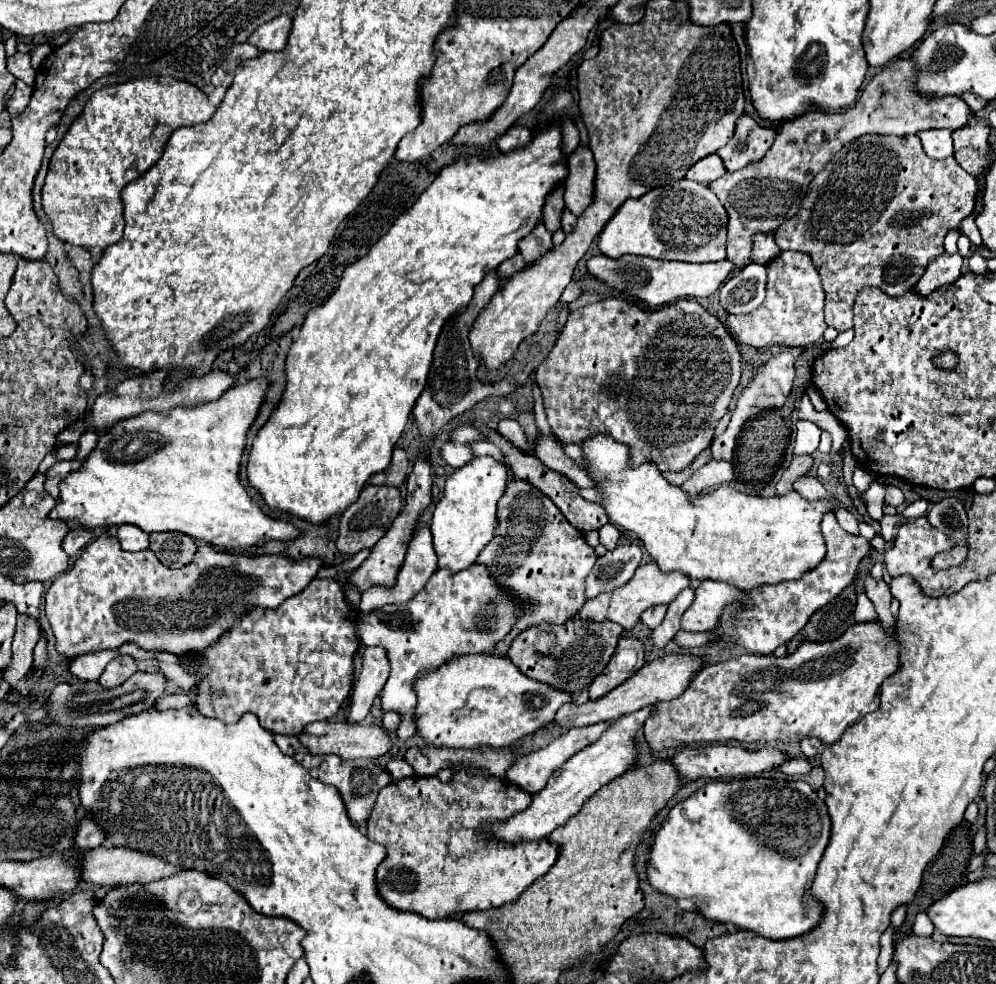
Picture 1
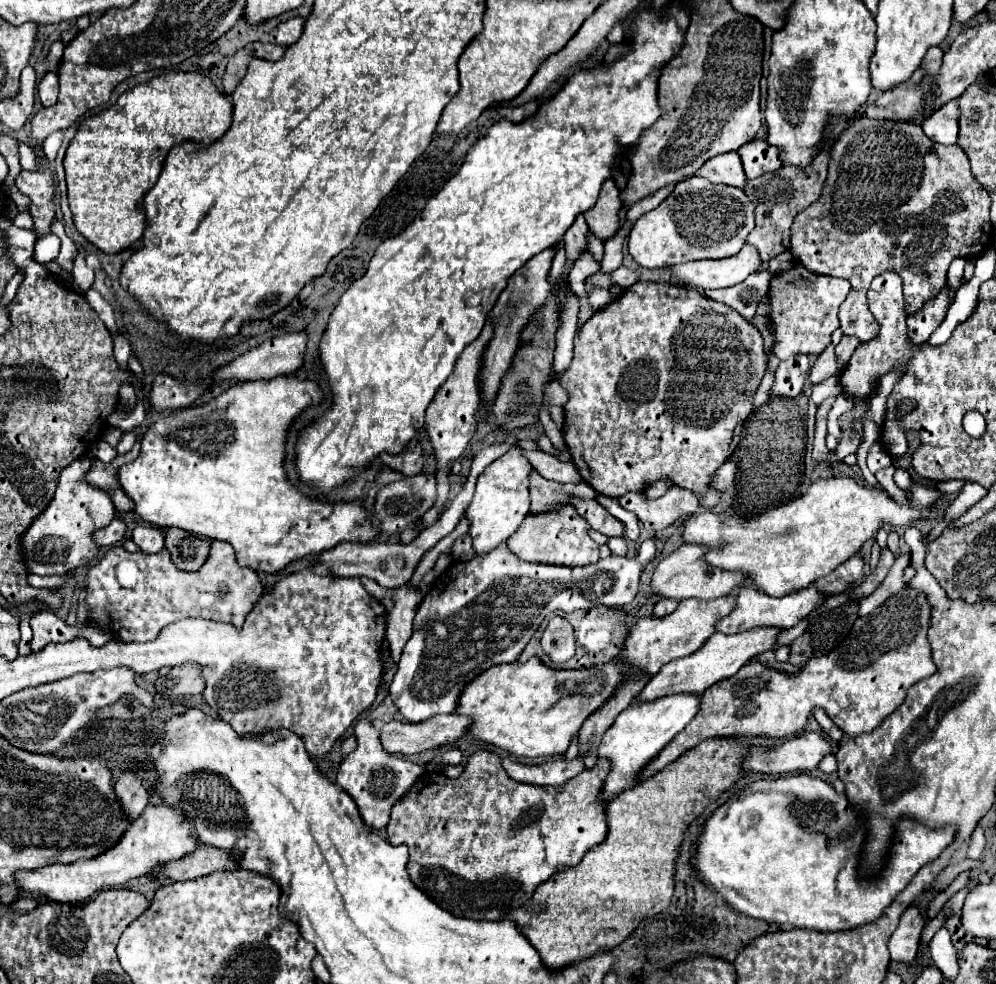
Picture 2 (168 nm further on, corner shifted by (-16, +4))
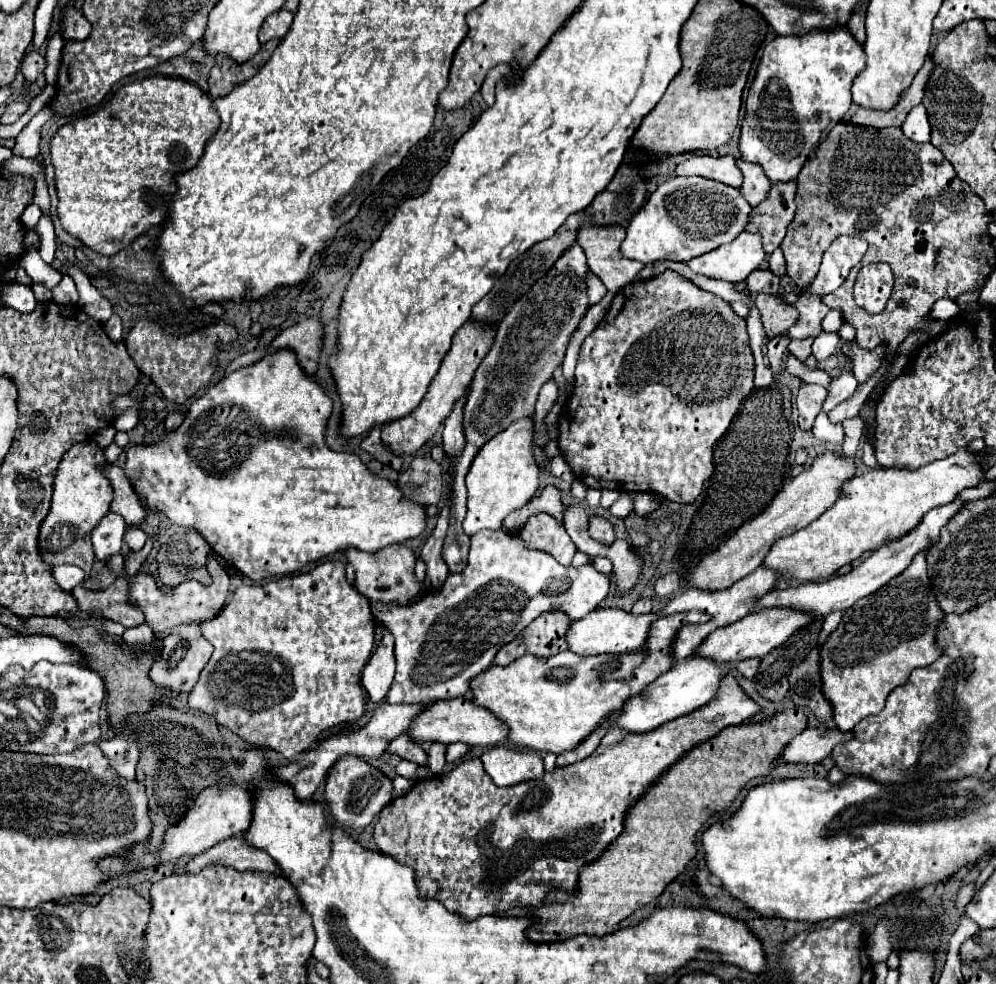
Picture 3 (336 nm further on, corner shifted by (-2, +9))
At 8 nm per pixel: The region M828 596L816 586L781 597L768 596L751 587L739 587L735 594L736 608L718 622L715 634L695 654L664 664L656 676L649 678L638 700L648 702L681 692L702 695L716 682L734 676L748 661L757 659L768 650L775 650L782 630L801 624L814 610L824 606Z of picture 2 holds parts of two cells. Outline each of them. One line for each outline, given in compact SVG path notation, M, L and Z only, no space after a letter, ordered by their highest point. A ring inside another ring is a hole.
M809 586L803 590L781 597L768 596L768 594L759 591L759 589L755 590L751 587L739 587L735 594L736 608L718 622L716 631L732 635L759 627L776 627L782 630L793 628L801 624L814 610L822 608L828 596L823 594L816 586Z
M759 627L732 635L716 631L695 654L664 664L656 676L649 678L649 682L640 692L638 700L648 702L668 696L668 694L681 692L702 695L716 682L734 676L748 661L757 659L760 654L764 654L768 650L775 650L780 633L782 633L782 629L776 627Z

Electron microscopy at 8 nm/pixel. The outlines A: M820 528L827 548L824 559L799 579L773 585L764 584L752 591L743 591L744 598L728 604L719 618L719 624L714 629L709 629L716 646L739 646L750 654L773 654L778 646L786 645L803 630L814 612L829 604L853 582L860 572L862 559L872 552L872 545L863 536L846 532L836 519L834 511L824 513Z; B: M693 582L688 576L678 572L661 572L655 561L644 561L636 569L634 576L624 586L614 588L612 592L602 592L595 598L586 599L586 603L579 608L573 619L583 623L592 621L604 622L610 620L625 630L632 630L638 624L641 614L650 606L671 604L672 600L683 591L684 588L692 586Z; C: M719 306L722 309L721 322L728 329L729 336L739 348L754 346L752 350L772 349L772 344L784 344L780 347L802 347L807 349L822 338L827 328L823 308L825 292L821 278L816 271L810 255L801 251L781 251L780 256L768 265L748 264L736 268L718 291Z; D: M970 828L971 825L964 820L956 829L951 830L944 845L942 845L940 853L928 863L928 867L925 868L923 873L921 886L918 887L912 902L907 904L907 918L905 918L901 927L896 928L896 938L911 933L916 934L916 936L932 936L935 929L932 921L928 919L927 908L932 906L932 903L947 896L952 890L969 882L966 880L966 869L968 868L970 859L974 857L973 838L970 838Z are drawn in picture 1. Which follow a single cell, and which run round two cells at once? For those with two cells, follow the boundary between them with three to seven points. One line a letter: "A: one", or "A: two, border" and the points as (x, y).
A: one
B: one
C: two, border (767, 265), (763, 301), (745, 314), (724, 313)
D: two, border (926, 912), (920, 911), (912, 919), (910, 923), (911, 932)

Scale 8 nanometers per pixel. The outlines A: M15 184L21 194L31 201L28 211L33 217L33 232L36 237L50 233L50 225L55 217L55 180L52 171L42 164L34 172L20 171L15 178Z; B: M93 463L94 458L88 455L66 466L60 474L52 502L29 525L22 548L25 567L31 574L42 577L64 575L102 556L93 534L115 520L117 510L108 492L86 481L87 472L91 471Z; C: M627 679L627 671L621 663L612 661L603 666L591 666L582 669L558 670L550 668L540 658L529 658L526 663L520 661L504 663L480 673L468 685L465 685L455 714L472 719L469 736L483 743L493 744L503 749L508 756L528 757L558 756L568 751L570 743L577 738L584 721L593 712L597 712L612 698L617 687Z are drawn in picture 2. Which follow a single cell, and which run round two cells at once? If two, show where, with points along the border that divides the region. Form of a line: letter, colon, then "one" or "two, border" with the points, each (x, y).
A: one
B: one
C: one

